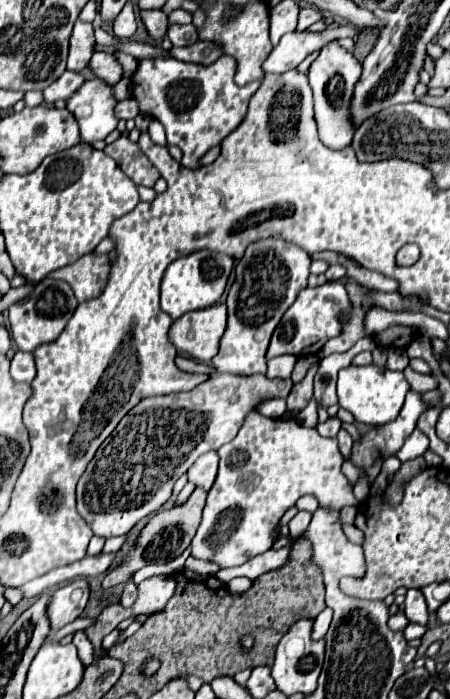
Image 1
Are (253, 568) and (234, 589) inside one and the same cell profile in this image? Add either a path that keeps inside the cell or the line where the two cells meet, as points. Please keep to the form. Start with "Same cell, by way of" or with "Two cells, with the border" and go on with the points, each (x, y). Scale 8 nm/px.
Two cells, with the border (226, 584), (229, 581), (231, 581), (231, 579), (236, 579), (237, 577), (246, 577), (253, 580)

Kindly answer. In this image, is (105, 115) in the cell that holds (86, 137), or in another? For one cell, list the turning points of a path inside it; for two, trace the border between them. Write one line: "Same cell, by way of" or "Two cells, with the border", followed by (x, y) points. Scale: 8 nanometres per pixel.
Same cell, by way of (94, 124)

